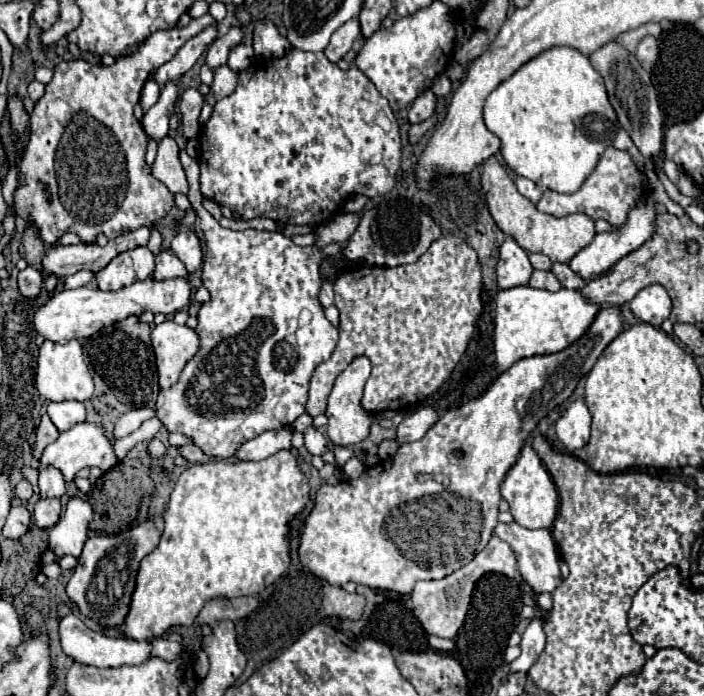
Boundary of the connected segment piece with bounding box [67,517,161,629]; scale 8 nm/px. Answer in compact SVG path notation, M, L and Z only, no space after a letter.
M149 517L147 521L137 521L123 533L95 535L87 539L83 547L83 555L79 557L73 577L67 583L67 595L77 605L83 617L95 621L101 629L123 625L129 597L135 591L139 563L155 549L159 537L161 531L157 529L155 521Z

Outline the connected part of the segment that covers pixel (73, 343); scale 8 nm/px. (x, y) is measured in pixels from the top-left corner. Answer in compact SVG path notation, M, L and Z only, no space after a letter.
M71 339L65 345L59 345L53 341L45 341L41 345L35 385L47 401L87 401L93 397L93 379L77 339Z

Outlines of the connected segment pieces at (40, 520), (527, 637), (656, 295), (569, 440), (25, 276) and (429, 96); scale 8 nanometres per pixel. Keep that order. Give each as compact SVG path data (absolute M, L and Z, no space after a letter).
M57 497L39 499L39 503L35 505L35 511L33 511L33 521L37 527L47 529L59 521L59 513L61 513L61 499L57 499Z
M537 617L537 619L533 619L527 625L527 629L525 629L525 633L521 637L521 655L513 663L509 663L511 671L527 673L529 667L539 657L539 653L543 651L543 647L545 647L545 633L541 629L541 623L543 623L543 619Z
M649 285L635 295L631 301L631 311L637 319L659 327L671 313L671 299L661 285Z
M583 399L573 401L561 419L555 425L559 441L567 447L567 451L575 451L587 445L591 431L591 411Z
M27 267L23 271L19 271L19 291L25 295L25 297L37 297L41 287L43 287L43 273L35 267Z
M425 91L413 101L413 105L409 109L409 123L411 125L421 123L421 121L429 119L433 115L433 111L435 111L435 95L433 95L433 91Z

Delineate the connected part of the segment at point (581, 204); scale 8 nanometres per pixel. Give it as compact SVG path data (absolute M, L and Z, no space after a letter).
M607 147L593 169L593 173L587 177L587 181L575 191L575 193L557 193L547 189L543 197L537 203L537 209L541 213L549 213L555 217L565 217L569 213L585 213L591 219L605 219L611 225L623 225L627 211L643 197L643 177L635 163L631 161L627 151L619 151L615 147Z

